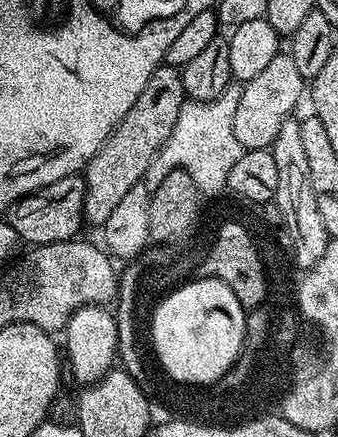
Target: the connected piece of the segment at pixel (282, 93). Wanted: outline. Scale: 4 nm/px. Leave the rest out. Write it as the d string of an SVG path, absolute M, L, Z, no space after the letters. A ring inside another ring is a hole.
M278 54L269 63L269 66L262 70L261 74L246 81L239 88L239 101L237 110L233 114L233 134L237 134L237 142L241 142L244 150L252 148L270 148L273 138L277 138L277 130L283 123L292 119L295 107L299 104L299 99L305 96L305 81L301 73L297 71L297 65L293 63L293 58L289 54Z

